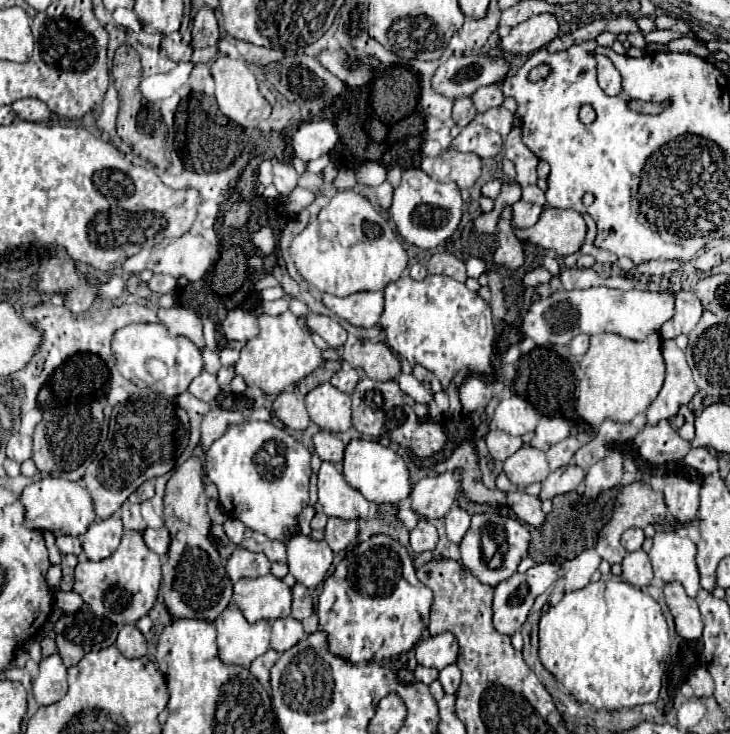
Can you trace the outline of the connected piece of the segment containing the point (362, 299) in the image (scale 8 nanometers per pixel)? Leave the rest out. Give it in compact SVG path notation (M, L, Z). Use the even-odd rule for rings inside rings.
M357 292L345 298L323 294L321 300L335 316L361 328L375 326L383 312L383 292Z

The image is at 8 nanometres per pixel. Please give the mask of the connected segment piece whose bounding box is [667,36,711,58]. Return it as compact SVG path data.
M687 36L685 38L679 38L679 40L671 40L667 46L669 46L671 52L691 52L691 54L701 56L701 58L707 58L711 54L707 48L699 46L693 38L687 38Z

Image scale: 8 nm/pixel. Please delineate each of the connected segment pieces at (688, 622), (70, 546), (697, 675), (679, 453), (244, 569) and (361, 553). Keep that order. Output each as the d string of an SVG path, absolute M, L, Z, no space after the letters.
M677 582L665 584L663 590L665 590L667 606L675 618L677 634L683 640L699 640L703 632L703 620L701 620L701 612L695 598L687 596L683 586Z
M59 536L57 538L57 546L59 546L61 554L75 554L75 556L79 556L83 552L79 538L73 538L73 536Z
M697 668L691 678L689 678L689 684L695 692L697 698L709 698L713 696L713 678L709 676L709 672L705 668Z
M661 420L655 426L643 426L643 430L639 430L633 438L631 446L645 462L655 466L683 460L691 450L691 444L671 428L669 420Z
M237 548L225 566L231 582L237 582L241 578L257 578L265 576L271 570L271 562L265 554L255 554L245 548Z
M371 536L367 542L361 542L347 550L343 562L339 562L333 574L325 580L323 592L317 602L319 630L327 634L329 650L353 664L361 662L381 662L397 658L409 652L423 636L423 630L429 624L429 610L433 604L433 592L423 586L413 568L413 556L391 536Z

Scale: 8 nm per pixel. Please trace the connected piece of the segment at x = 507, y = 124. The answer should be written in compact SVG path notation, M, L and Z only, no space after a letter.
M497 106L497 108L491 108L487 110L483 116L481 116L481 122L489 128L489 130L495 130L499 132L501 136L507 136L513 128L513 114L509 110L505 110L503 106Z

